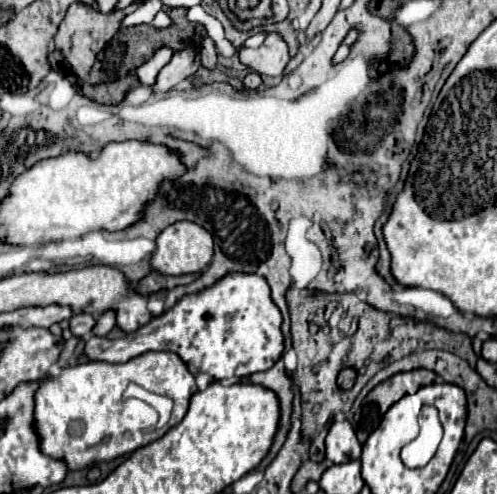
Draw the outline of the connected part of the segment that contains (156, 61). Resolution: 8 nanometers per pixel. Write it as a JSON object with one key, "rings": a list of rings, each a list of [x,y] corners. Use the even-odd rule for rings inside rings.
{"rings":[[[159,48],[149,62],[145,62],[143,66],[139,66],[135,70],[135,76],[139,78],[139,82],[145,84],[147,88],[151,88],[153,82],[155,82],[155,78],[157,78],[157,74],[159,74],[159,70],[171,60],[171,56],[173,54],[165,54],[165,48]]]}

